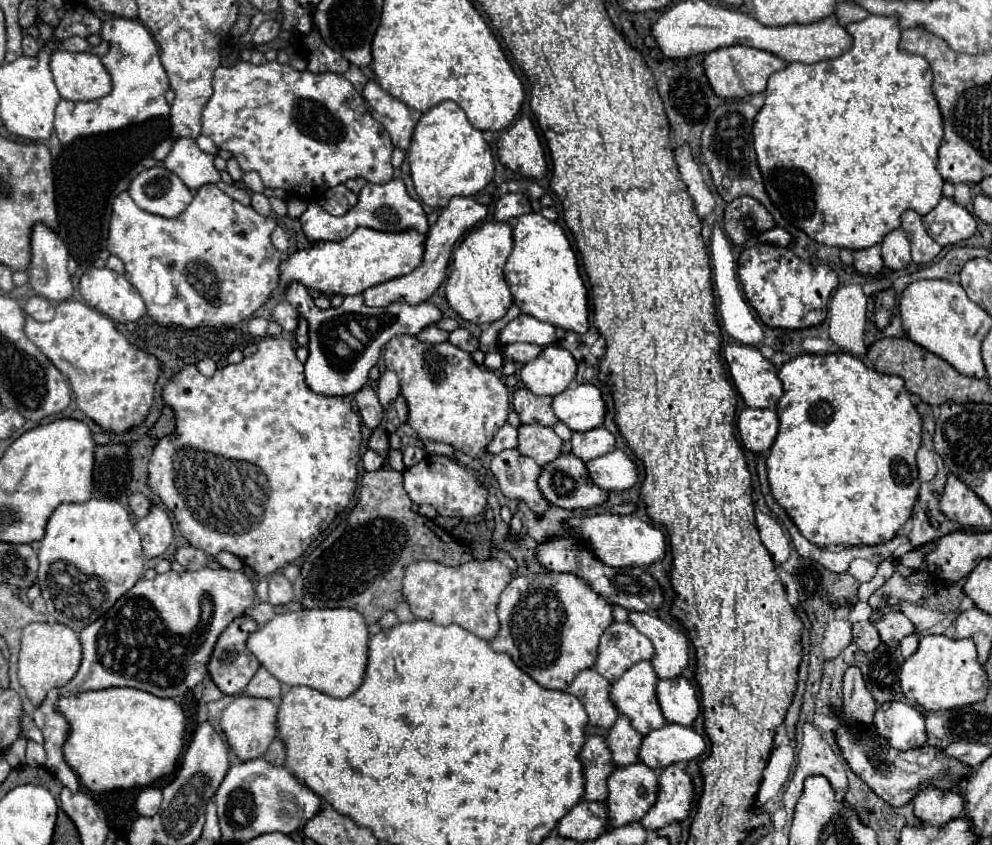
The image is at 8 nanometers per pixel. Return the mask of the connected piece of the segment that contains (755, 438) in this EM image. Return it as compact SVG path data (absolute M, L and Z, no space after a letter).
M749 406L743 408L737 420L737 428L739 428L741 442L747 450L757 454L771 448L777 436L775 428L779 426L779 418L775 422L775 416L777 412L769 408L749 408Z

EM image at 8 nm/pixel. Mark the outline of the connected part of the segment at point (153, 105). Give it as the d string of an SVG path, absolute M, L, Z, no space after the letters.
M111 18L103 22L99 36L101 40L109 42L109 52L101 58L101 62L111 76L113 88L107 96L91 102L61 100L57 104L55 132L61 144L71 144L75 138L81 136L115 132L155 116L169 116L169 104L165 100L165 92L169 90L169 80L159 62L157 44L151 32L139 20Z

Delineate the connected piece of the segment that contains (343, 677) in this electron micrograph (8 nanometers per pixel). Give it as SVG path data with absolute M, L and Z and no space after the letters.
M299 610L277 614L271 622L259 626L247 638L247 648L281 684L309 686L333 698L347 698L363 682L367 640L367 624L355 610Z

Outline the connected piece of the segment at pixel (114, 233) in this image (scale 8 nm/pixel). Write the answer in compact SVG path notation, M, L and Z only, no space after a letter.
M215 184L201 186L187 210L171 220L141 210L127 192L121 192L113 202L107 250L123 260L127 280L139 290L147 304L147 314L155 322L181 328L235 326L251 318L279 286L279 264L283 262L283 256L271 244L275 226L273 218L261 216L251 206L243 206L229 198Z

